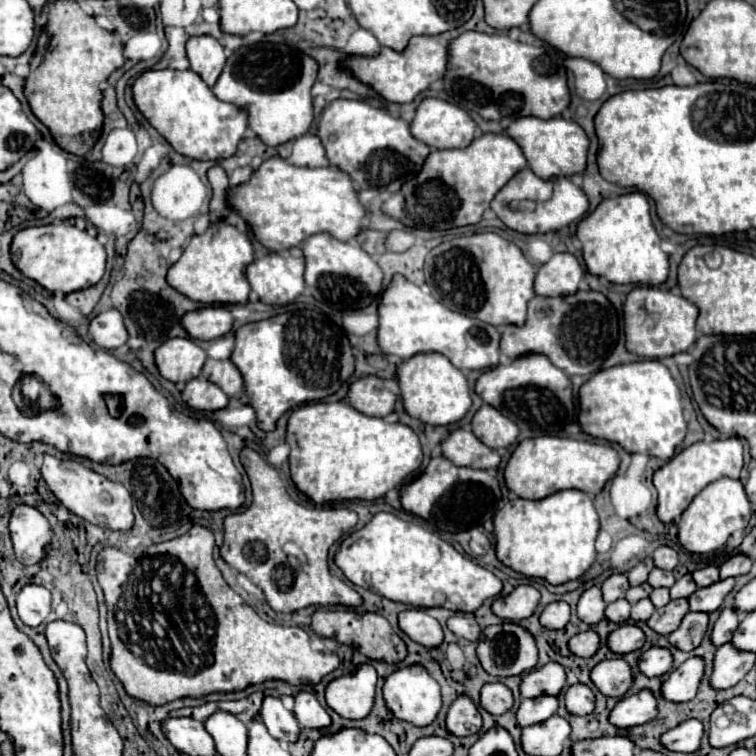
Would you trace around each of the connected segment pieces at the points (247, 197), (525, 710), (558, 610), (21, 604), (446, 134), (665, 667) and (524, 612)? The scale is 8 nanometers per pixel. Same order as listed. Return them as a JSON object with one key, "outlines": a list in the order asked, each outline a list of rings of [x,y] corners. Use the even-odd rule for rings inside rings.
{"outlines":[[[[281,157],[263,161],[247,185],[233,189],[231,207],[253,227],[257,241],[275,253],[297,247],[321,231],[331,233],[339,241],[351,241],[365,229],[363,219],[367,215],[359,201],[359,189],[345,171],[333,165],[297,167]],[[351,225],[359,225],[359,229],[351,229]]],[[[543,695],[535,699],[523,699],[515,713],[515,719],[519,727],[527,727],[549,719],[551,715],[555,715],[555,711],[557,711],[557,697]]],[[[565,601],[549,603],[541,613],[541,625],[547,629],[563,629],[569,623],[569,605]]],[[[27,585],[17,595],[17,611],[25,625],[39,627],[51,611],[51,593],[39,585]]],[[[427,97],[417,107],[411,133],[431,149],[467,147],[475,139],[477,123],[459,105]]],[[[651,647],[639,657],[639,671],[645,677],[665,675],[671,669],[671,653],[663,647]]],[[[531,585],[515,587],[507,597],[497,597],[491,605],[493,613],[507,621],[521,621],[533,615],[539,603],[539,591]]]]}

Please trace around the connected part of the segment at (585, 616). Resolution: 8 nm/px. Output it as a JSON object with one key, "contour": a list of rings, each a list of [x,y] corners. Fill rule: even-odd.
{"contour":[[[589,587],[577,603],[579,619],[587,625],[593,625],[593,623],[603,619],[603,613],[605,613],[605,601],[601,597],[601,589],[599,587]]]}

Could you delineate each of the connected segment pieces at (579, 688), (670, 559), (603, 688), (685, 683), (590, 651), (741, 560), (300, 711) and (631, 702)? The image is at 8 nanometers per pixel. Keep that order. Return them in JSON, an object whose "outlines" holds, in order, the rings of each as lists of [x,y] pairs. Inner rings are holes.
{"outlines":[[[[581,683],[571,685],[565,693],[565,707],[571,715],[589,715],[595,709],[595,695]]],[[[659,547],[659,549],[655,549],[655,553],[653,553],[653,563],[655,563],[655,567],[659,567],[659,569],[673,571],[675,565],[677,565],[677,553],[675,553],[671,547]]],[[[607,659],[593,667],[591,681],[607,697],[623,697],[633,683],[631,667],[623,659]]],[[[691,657],[681,667],[669,673],[667,681],[661,685],[661,693],[671,703],[691,701],[697,693],[701,677],[703,677],[703,661],[699,657]]],[[[585,631],[585,633],[577,633],[575,637],[569,639],[569,651],[575,653],[577,657],[591,657],[595,655],[599,647],[599,637],[595,631]]],[[[733,555],[729,561],[725,561],[725,563],[721,565],[721,579],[745,575],[745,573],[749,573],[749,569],[751,569],[751,559],[749,559],[749,557]]],[[[299,691],[295,695],[293,713],[301,725],[311,727],[311,729],[323,729],[331,723],[331,717],[327,715],[327,711],[319,705],[315,695],[307,691]]],[[[643,689],[635,695],[629,695],[629,697],[623,697],[621,701],[617,701],[617,705],[609,713],[609,721],[611,721],[611,725],[615,725],[619,729],[627,729],[627,727],[643,725],[643,723],[651,721],[655,715],[657,715],[655,697],[651,691]]]]}

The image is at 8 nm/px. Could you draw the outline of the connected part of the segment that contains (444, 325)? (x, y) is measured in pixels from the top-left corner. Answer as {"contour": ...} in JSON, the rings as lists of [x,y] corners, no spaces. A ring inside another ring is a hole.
{"contour":[[[395,275],[391,287],[383,293],[377,341],[383,353],[395,355],[401,361],[411,359],[417,353],[441,353],[461,371],[493,369],[499,365],[501,355],[501,333],[497,327],[447,309],[433,295],[401,275]]]}

